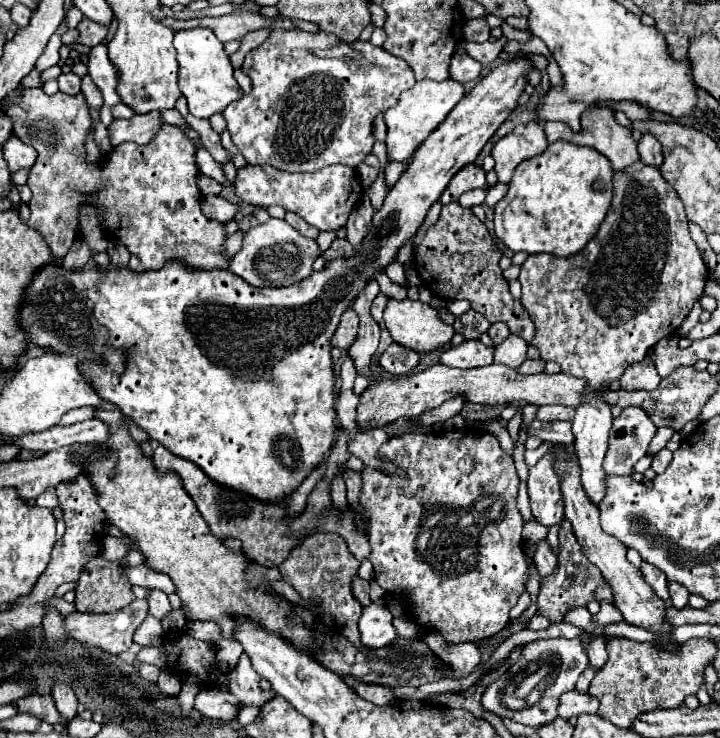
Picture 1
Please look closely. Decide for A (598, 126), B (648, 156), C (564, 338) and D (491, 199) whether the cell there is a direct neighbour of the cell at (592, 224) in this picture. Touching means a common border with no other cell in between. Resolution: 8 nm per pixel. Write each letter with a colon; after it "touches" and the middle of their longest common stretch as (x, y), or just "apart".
A: touches (589, 147)
B: apart
C: touches (592, 237)
D: touches (502, 197)

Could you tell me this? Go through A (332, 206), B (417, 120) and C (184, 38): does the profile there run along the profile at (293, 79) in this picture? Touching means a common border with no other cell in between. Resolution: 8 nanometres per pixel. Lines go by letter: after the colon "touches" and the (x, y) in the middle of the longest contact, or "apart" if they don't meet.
A: touches (301, 172)
B: touches (399, 97)
C: touches (232, 101)

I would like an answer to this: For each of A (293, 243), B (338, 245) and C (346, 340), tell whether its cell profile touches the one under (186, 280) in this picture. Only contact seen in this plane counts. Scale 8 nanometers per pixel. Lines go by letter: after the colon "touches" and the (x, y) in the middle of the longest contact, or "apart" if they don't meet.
A: touches (267, 286)
B: touches (343, 258)
C: touches (337, 324)

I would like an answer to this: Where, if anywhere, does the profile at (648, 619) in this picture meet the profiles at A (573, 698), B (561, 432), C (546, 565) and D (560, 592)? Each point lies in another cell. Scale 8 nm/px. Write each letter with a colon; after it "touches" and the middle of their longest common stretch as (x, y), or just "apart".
A: apart
B: touches (562, 444)
C: apart
D: touches (589, 560)

